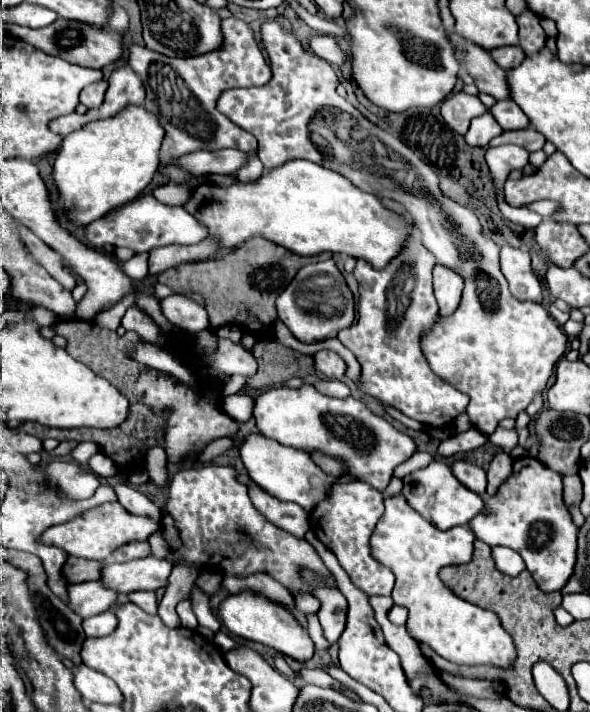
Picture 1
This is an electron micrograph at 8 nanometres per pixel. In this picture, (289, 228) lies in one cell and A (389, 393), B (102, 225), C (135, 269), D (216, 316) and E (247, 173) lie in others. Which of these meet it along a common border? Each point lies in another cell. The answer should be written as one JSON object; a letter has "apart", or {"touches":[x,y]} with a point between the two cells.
{"A":{"touches":[390,262]},"B":{"touches":[186,244]},"C":{"touches":[147,264]},"D":{"touches":[283,246]},"E":{"touches":[250,182]}}

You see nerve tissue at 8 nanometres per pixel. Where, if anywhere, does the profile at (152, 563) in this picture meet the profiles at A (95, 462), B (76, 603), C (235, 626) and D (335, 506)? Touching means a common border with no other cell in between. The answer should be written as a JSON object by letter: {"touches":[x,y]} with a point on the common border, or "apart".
{"A":"apart","B":{"touches":[109,586]},"C":"apart","D":"apart"}

